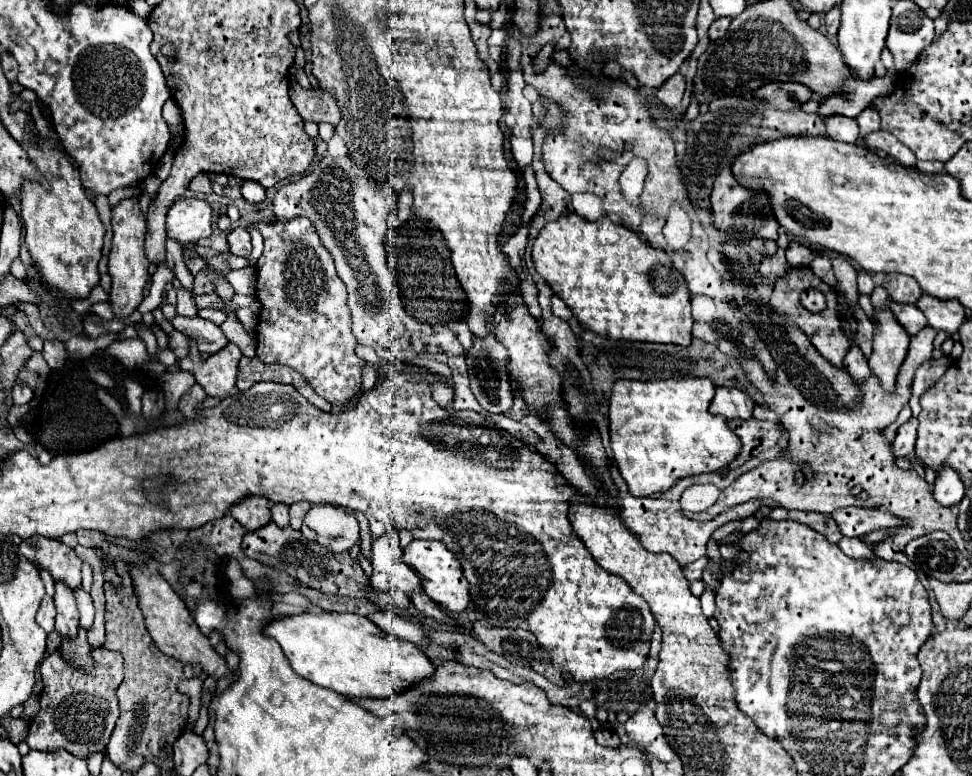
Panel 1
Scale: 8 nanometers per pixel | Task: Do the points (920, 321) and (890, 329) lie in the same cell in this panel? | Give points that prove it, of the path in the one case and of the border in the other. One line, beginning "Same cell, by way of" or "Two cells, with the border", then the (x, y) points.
Two cells, with the border (889, 309), (892, 311), (894, 318), (900, 323), (900, 326), (911, 337)

